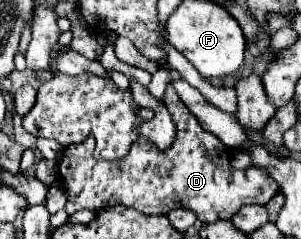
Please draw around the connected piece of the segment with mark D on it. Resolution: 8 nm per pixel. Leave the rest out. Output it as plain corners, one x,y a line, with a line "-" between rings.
172,84
167,85
167,89
163,96
163,102
167,107
173,122
177,125
177,137
167,151
159,151
151,141
147,139
137,139
131,149
129,155
125,155
123,159
117,161
97,161
93,157
93,147
95,147
95,139
87,137
83,143
75,143
65,147
61,159
59,159
59,175
61,181
65,185
67,191
67,205
65,211
69,215
73,215
75,211
81,209
91,209
97,211
101,207
107,205
125,205
125,207
133,207
145,215
167,215
173,209
185,207
197,213
199,221
203,223
213,223
217,219
231,219
243,205
267,205
277,193
279,193
279,185
277,181
261,167
247,167
247,169
233,169
229,163
229,151
227,147
209,131
205,131
197,117
191,115
191,111
183,105
179,99

